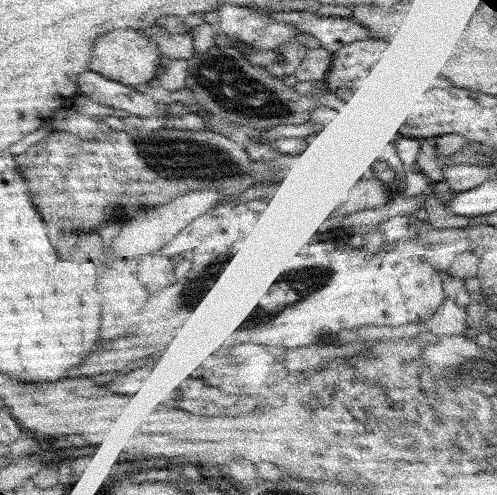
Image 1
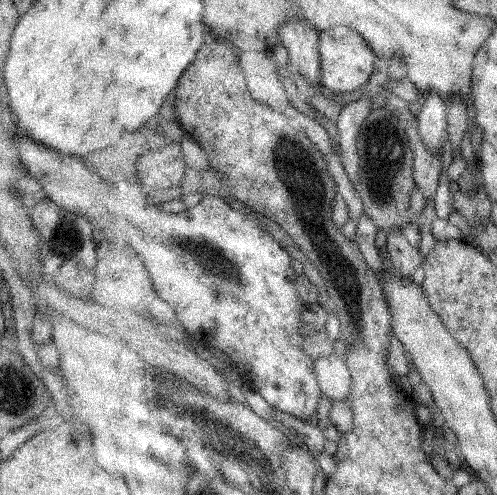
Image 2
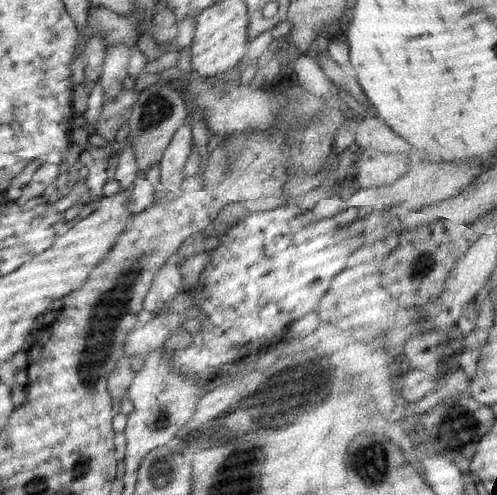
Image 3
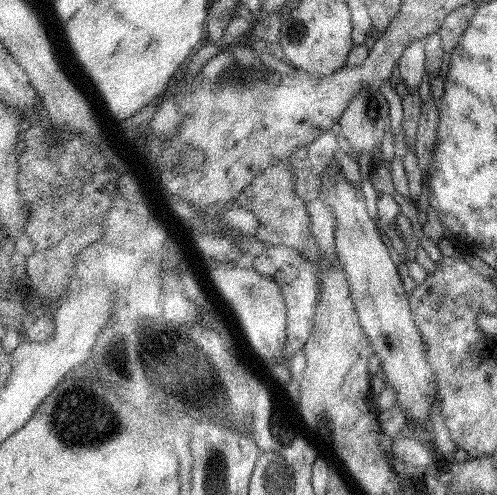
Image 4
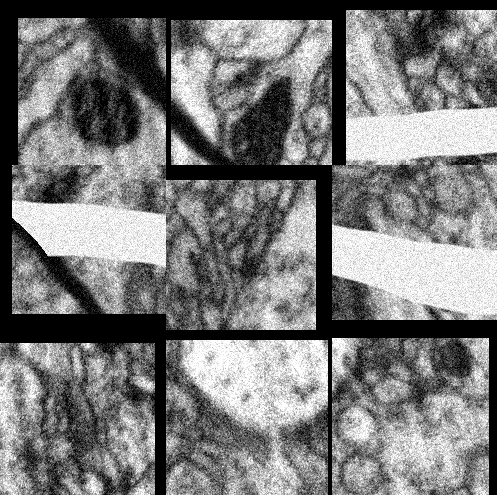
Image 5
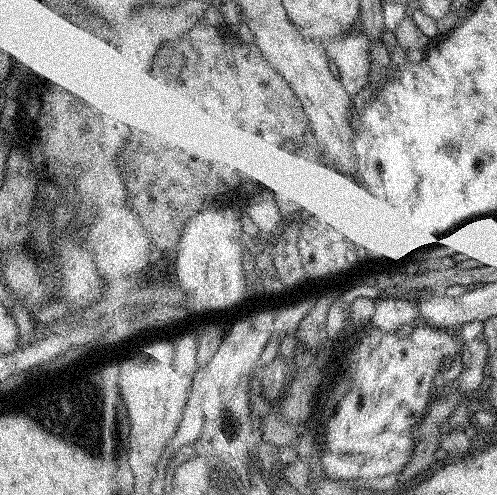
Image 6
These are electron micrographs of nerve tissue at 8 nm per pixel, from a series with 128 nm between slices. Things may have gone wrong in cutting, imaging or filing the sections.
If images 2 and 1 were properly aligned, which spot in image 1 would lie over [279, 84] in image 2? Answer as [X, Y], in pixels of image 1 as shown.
[95, 125]

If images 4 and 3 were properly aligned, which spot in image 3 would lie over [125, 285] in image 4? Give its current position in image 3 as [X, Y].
[354, 316]

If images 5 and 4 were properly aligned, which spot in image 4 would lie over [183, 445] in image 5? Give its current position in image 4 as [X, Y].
[53, 101]

